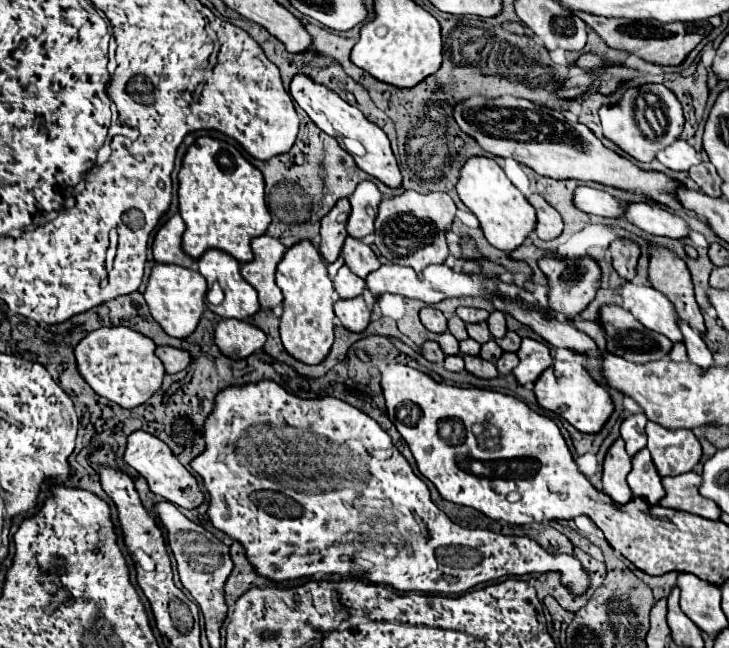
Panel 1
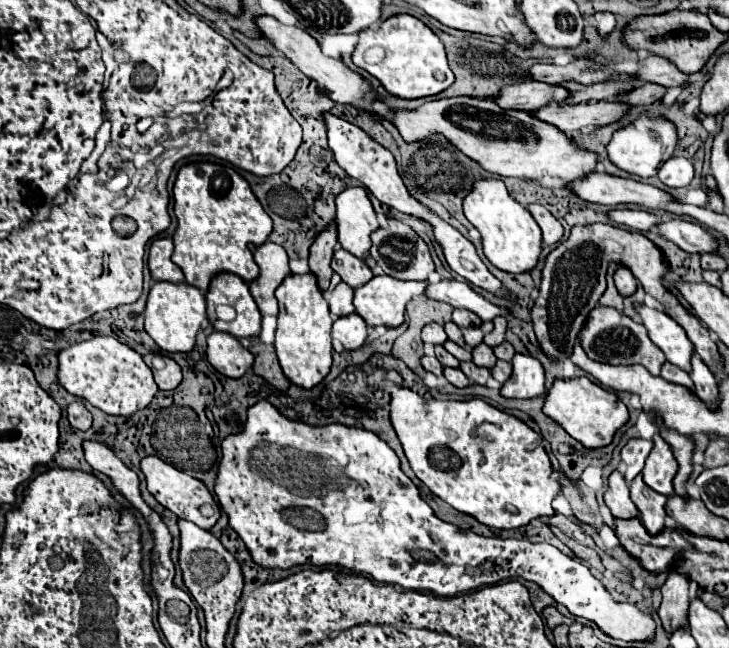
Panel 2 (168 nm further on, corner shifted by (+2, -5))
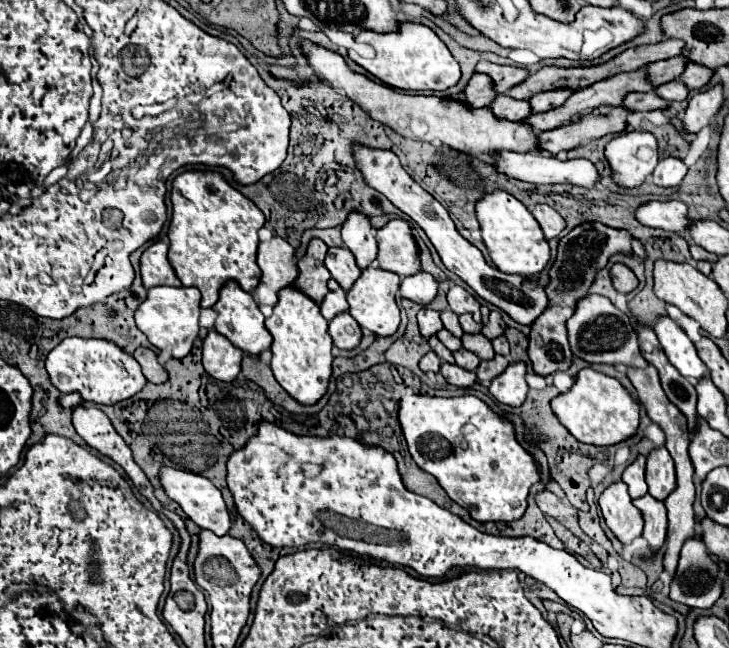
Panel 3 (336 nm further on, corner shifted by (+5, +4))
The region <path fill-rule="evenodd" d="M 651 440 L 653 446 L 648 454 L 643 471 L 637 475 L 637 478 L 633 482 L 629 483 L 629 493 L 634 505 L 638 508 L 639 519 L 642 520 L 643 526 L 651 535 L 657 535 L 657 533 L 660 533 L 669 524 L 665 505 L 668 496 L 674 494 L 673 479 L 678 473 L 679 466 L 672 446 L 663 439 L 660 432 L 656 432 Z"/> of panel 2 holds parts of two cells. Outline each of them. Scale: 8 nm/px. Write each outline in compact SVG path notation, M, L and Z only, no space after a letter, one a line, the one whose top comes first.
M656 432L651 440L653 446L641 474L648 487L668 498L674 494L673 479L678 473L678 461L675 459L672 446L663 439L660 432Z
M642 474L637 475L637 478L629 483L629 493L638 508L639 519L648 533L660 533L669 524L665 512L667 497L648 487Z

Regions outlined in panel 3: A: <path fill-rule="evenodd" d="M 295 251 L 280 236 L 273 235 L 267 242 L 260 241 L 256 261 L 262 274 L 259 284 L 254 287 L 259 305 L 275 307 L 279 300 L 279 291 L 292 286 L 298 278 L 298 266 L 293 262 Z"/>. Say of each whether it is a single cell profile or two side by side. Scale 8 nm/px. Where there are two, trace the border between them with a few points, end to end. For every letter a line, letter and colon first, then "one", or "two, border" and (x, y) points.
A: one

